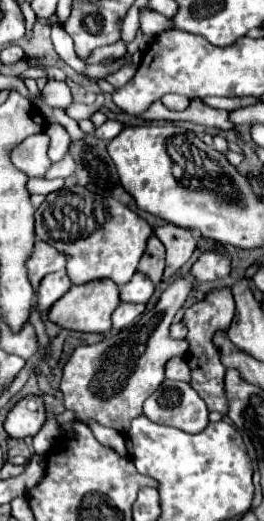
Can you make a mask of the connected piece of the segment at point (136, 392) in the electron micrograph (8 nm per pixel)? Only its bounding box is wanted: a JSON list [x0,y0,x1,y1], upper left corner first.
[60,278,192,434]

